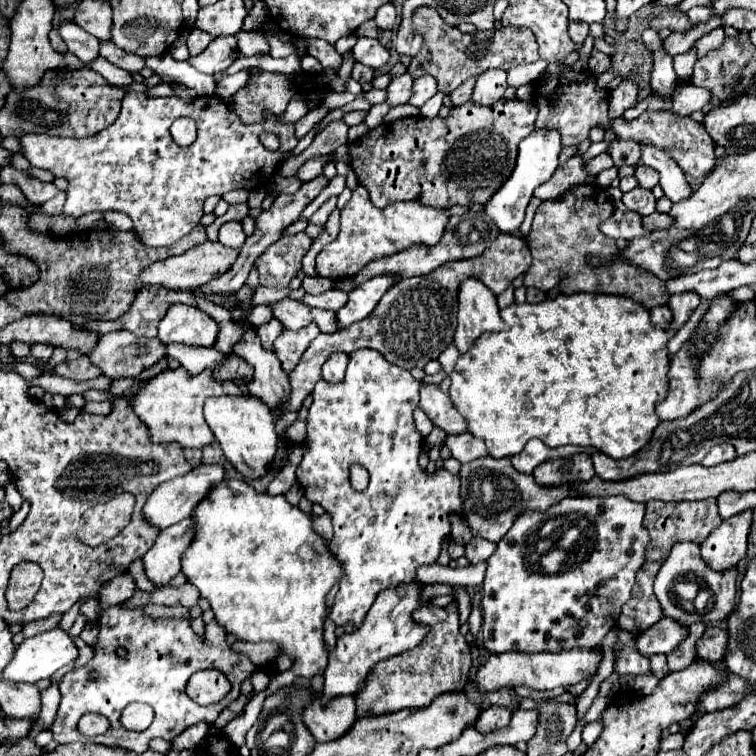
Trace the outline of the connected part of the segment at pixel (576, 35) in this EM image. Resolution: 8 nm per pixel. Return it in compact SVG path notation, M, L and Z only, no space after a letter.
M570 22L570 38L574 44L582 44L588 38L590 26L586 22Z

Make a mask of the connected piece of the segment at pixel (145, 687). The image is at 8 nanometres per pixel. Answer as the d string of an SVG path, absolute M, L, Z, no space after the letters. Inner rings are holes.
M110 606L110 608L104 608L96 620L98 624L98 640L94 644L94 658L82 666L82 668L76 668L76 670L70 670L62 680L60 680L60 706L58 706L58 712L56 712L56 718L52 722L52 726L48 728L54 736L54 740L58 744L70 744L76 740L76 734L78 734L78 720L80 716L84 716L86 712L98 712L102 716L108 718L110 722L110 728L106 730L106 734L98 736L96 742L98 744L106 744L106 746L122 746L126 750L134 750L134 752L146 752L148 750L148 742L152 738L164 738L164 740L174 740L180 732L184 732L186 728L190 728L192 724L196 722L214 722L214 718L218 718L218 714L230 704L234 702L234 698L240 696L240 684L250 678L256 670L256 666L250 662L250 658L246 654L240 654L236 652L230 642L226 642L228 634L224 630L224 626L220 626L216 620L212 620L210 624L206 624L206 630L204 630L204 636L198 636L194 634L194 630L190 628L188 620L186 618L160 618L160 620L150 620L144 616L142 608L136 608L136 610L128 610L128 608L122 608L122 606ZM118 648L124 648L126 650L126 656L118 656L116 650ZM208 668L214 668L214 670L220 670L226 674L226 678L232 682L232 690L230 694L214 704L214 706L198 706L196 702L192 702L186 694L186 682L188 678L198 672L198 670L208 670ZM130 702L146 702L154 708L154 722L150 724L148 730L144 732L130 732L126 730L122 724L120 724L120 712L124 710L126 704Z

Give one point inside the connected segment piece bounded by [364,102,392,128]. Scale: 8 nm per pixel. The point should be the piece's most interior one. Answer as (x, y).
(378, 112)

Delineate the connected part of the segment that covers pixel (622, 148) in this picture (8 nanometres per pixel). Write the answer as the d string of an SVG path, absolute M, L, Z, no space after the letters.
M614 140L608 154L614 160L614 166L634 166L640 162L640 144L634 140Z

